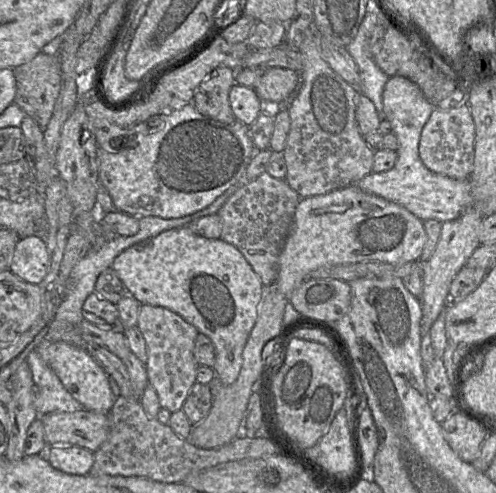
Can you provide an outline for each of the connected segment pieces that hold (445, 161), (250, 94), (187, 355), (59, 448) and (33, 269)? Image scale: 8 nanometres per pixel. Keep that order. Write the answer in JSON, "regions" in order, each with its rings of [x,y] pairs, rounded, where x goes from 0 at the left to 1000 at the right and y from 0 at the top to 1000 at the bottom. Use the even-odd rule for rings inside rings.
{"regions":[[[[935,209],[905,223],[875,219],[851,262],[843,304],[867,347],[911,363],[944,363],[958,318],[958,254],[944,213]]],[[[472,168],[462,185],[462,207],[482,247],[504,256],[526,227],[526,201],[512,178]]],[[[296,617],[282,621],[276,663],[296,704],[298,728],[292,742],[298,779],[315,791],[327,828],[345,838],[367,830],[383,789],[397,775],[401,738],[391,724],[391,702],[399,669],[343,627]]],[[[105,903],[97,921],[107,949],[141,963],[175,963],[190,939],[190,919],[159,905]]],[[[44,481],[30,501],[18,548],[38,566],[69,578],[85,576],[97,556],[101,521],[83,481]]]]}

